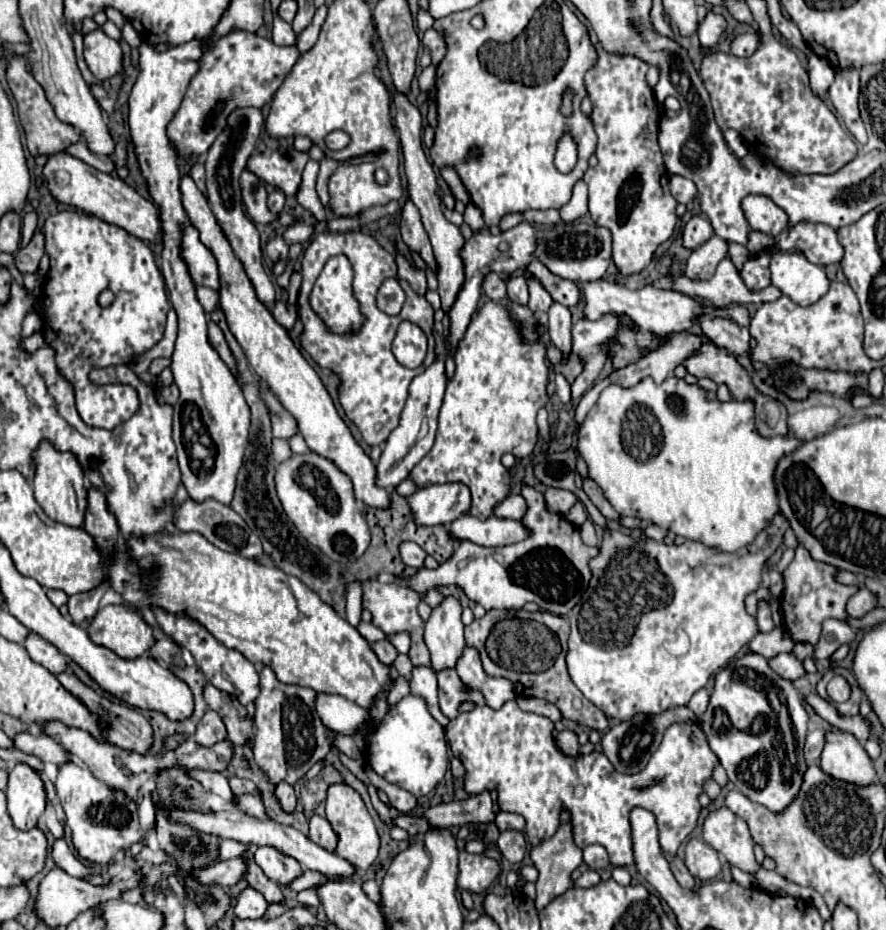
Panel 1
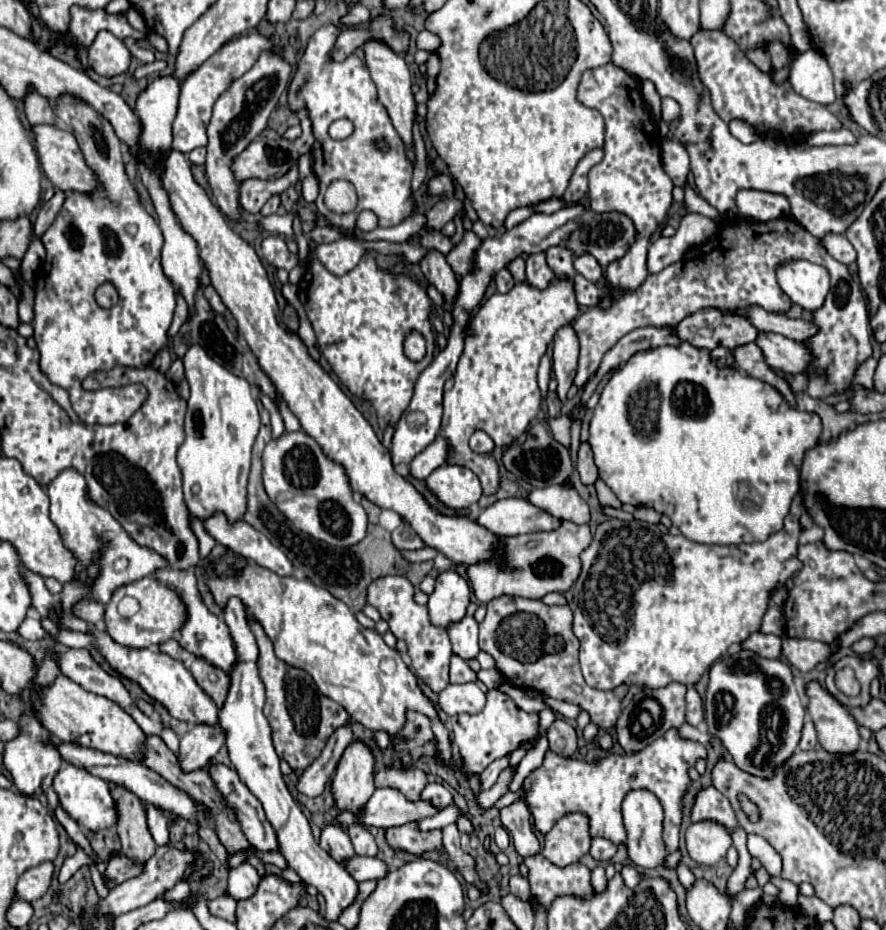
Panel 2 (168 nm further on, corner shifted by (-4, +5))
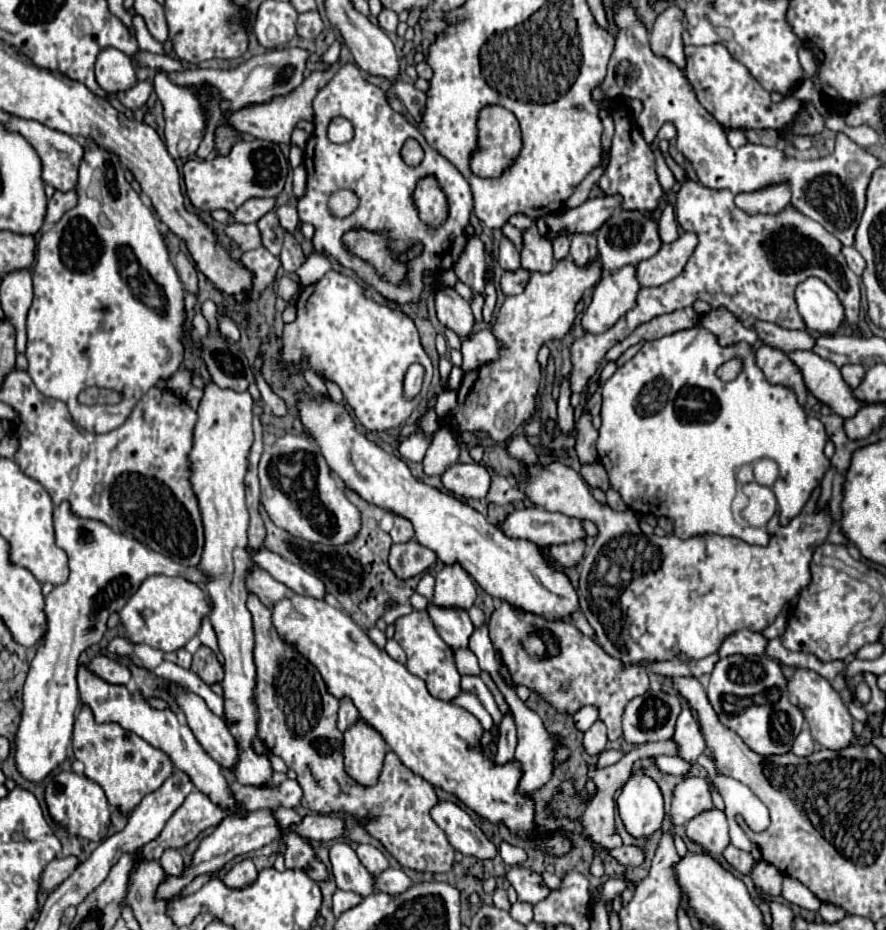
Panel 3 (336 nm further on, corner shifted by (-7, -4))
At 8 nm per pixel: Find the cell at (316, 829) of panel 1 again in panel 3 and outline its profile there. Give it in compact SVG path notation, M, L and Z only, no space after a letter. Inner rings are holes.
M338 841L330 847L330 863L332 863L332 875L336 879L338 889L356 891L362 897L372 893L374 877L366 871L356 851L348 843Z

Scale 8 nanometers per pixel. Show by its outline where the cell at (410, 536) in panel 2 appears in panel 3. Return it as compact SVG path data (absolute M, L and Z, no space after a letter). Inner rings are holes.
M394 517L394 529L390 531L390 537L394 543L408 543L414 539L414 527L404 517Z

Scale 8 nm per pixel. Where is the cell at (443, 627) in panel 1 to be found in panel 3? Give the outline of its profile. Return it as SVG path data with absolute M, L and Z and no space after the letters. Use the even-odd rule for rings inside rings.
M446 565L436 575L436 593L432 605L470 609L476 601L476 587L472 577L460 565Z

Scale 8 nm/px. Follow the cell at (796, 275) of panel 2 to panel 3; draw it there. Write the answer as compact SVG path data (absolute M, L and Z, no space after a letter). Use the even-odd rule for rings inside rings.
M808 277L796 287L798 311L814 333L834 333L844 321L844 309L836 293L818 277Z

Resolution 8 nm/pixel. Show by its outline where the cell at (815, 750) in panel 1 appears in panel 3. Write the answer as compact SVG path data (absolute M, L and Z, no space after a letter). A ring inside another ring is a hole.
M804 725L802 733L796 737L794 747L792 747L792 753L798 755L798 757L806 757L808 753L814 753L814 739L812 739L812 735L810 735L808 725Z

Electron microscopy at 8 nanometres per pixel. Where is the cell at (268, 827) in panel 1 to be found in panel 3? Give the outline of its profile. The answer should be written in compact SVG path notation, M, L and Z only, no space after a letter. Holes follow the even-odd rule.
M390 867L390 869L374 875L374 889L390 893L390 895L398 895L398 893L406 891L410 885L412 885L412 881L402 869Z

